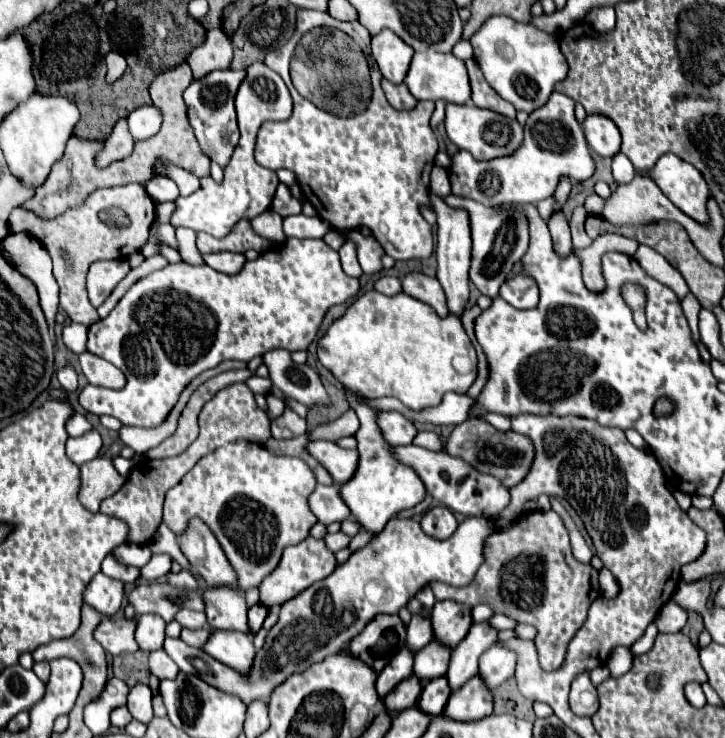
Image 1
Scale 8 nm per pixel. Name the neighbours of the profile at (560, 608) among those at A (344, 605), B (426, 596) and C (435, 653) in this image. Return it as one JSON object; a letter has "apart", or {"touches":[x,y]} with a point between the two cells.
{"A":{"touches":[475,571]},"B":{"touches":[432,591]},"C":"apart"}

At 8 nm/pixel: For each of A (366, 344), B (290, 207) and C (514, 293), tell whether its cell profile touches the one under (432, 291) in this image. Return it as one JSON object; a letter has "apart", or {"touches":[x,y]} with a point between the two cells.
{"A":{"touches":[426,303]},"B":"apart","C":"apart"}

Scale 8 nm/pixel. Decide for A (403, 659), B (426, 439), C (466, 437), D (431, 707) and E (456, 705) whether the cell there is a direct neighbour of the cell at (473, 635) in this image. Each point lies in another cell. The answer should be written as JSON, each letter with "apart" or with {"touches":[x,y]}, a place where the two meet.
{"A":"apart","B":"apart","C":"apart","D":{"touches":[448,683]},"E":{"touches":[465,682]}}

